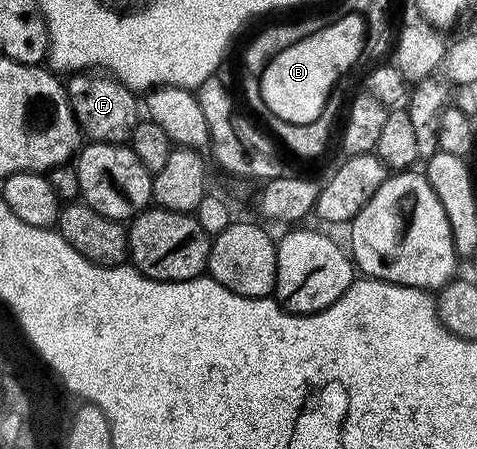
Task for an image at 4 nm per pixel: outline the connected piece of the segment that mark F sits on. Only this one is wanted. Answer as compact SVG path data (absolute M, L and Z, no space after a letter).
M78 72L69 77L67 90L77 122L91 141L125 145L133 139L142 108L130 87L104 72Z

